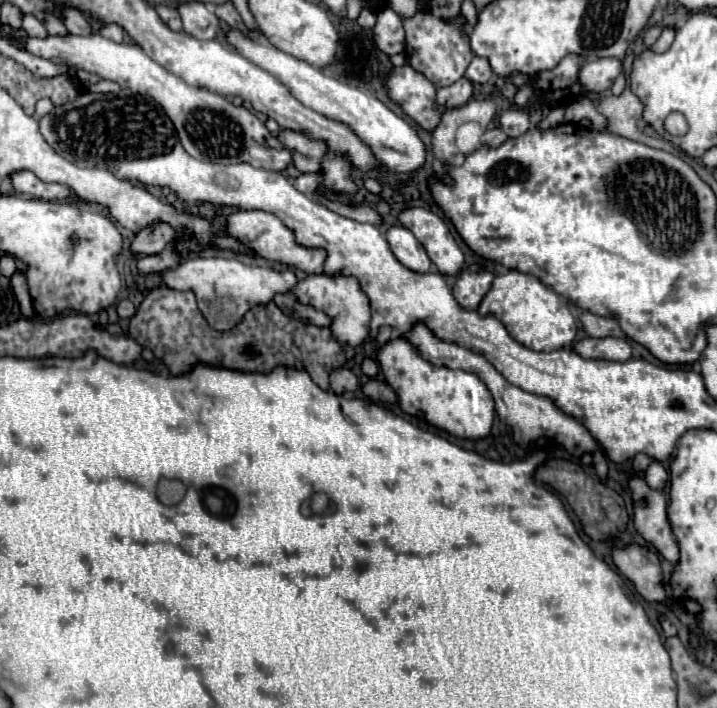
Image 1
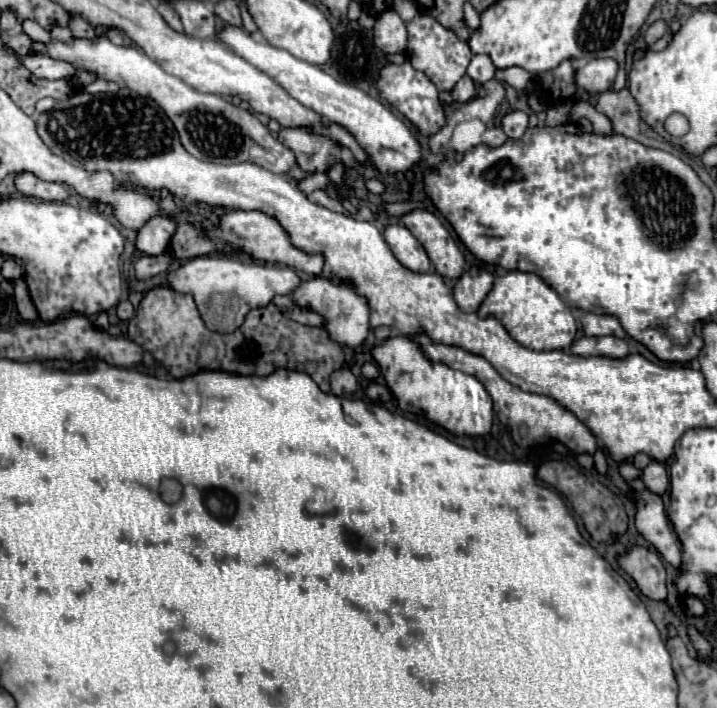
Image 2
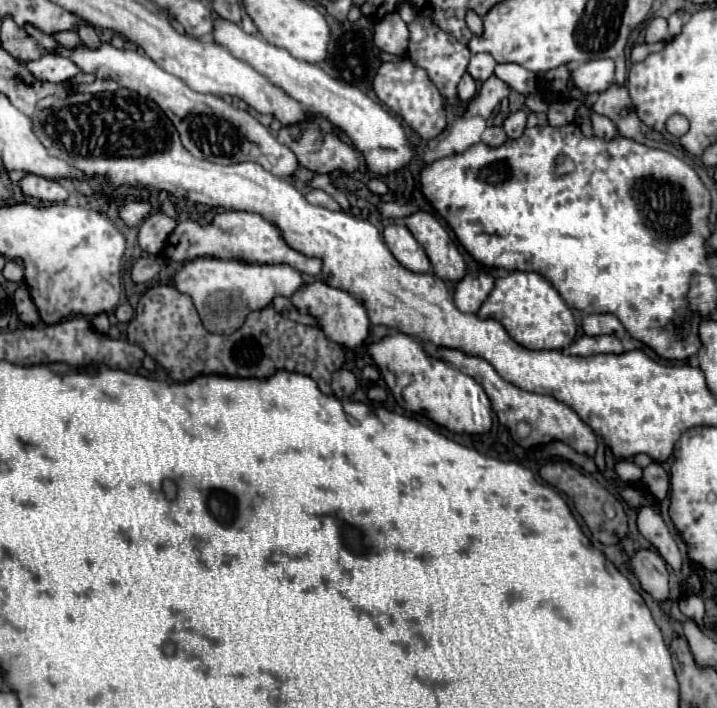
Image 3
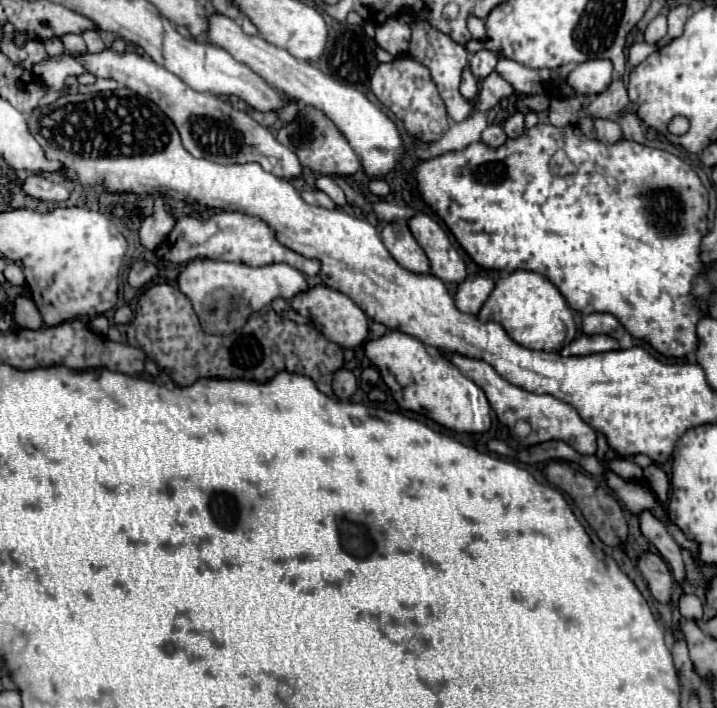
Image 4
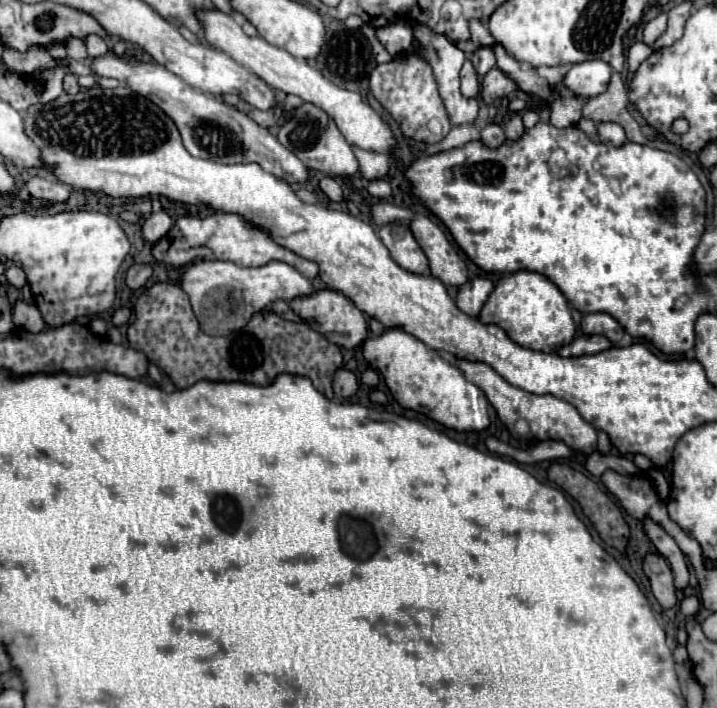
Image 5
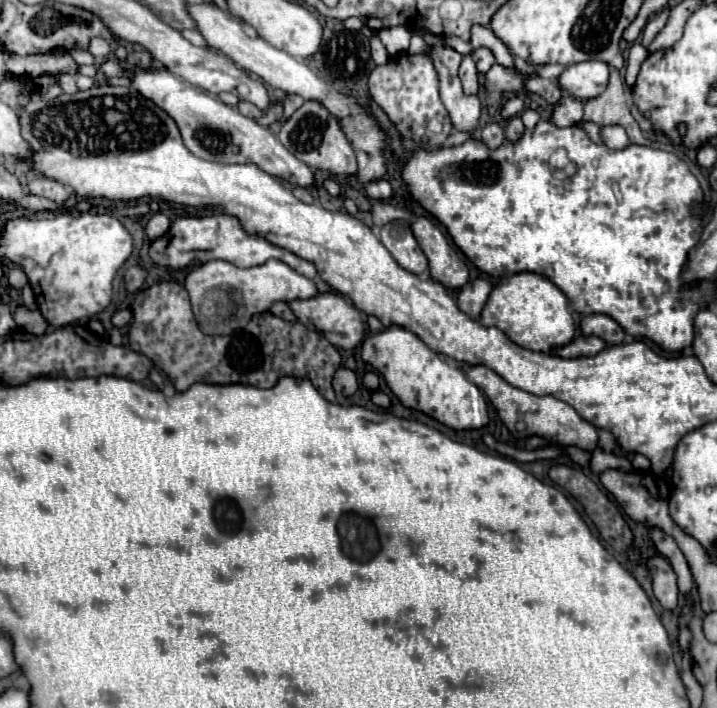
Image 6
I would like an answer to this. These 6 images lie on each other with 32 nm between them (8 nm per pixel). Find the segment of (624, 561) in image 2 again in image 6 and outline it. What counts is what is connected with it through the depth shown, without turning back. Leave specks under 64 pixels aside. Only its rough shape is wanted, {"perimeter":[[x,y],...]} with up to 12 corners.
{"perimeter":[[662,556],[648,558],[652,590],[664,608],[676,608],[676,574]]}

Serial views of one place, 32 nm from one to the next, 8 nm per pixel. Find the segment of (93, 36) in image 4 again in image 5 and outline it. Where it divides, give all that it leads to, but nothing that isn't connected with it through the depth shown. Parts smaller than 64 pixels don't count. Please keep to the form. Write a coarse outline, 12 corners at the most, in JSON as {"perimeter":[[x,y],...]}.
{"perimeter":[[96,34],[86,36],[90,56],[100,56],[108,50],[104,40]]}

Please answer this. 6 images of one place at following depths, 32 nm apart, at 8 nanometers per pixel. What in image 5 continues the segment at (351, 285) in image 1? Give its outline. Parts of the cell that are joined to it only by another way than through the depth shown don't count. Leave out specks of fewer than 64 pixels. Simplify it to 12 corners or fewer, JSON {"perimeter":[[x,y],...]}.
{"perimeter":[[314,290],[290,308],[342,348],[368,336],[364,314],[342,292]]}

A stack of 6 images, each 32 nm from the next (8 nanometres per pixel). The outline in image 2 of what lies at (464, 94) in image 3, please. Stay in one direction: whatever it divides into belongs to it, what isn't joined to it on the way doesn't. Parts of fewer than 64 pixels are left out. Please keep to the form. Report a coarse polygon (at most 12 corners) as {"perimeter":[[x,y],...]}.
{"perimeter":[[462,76],[444,106],[464,104],[474,96],[474,82]]}

